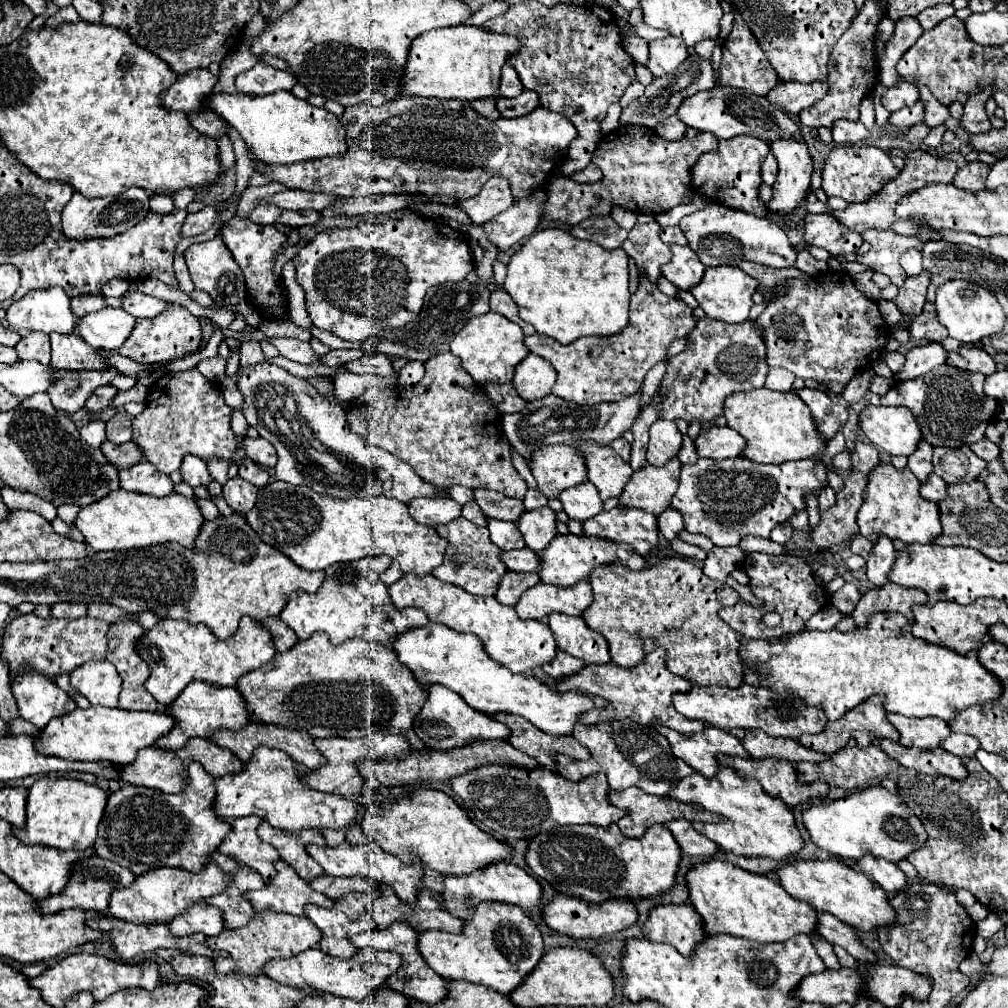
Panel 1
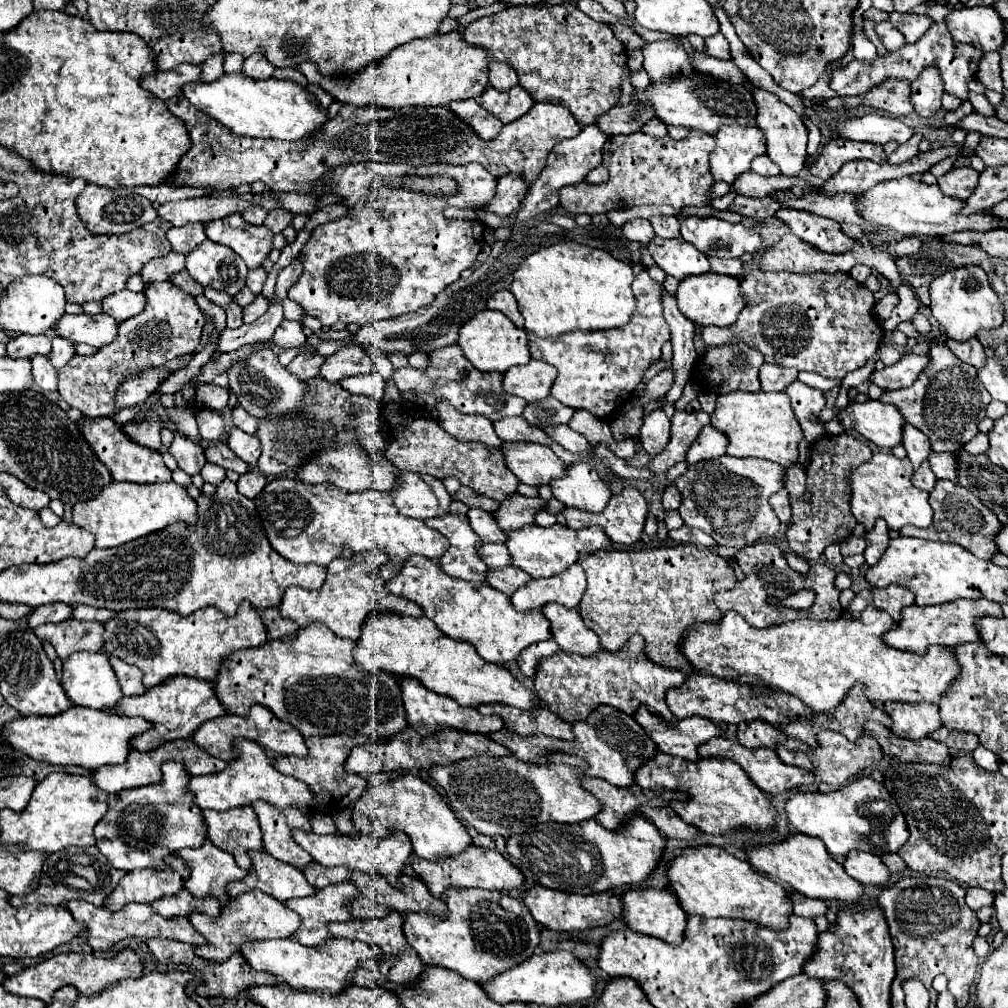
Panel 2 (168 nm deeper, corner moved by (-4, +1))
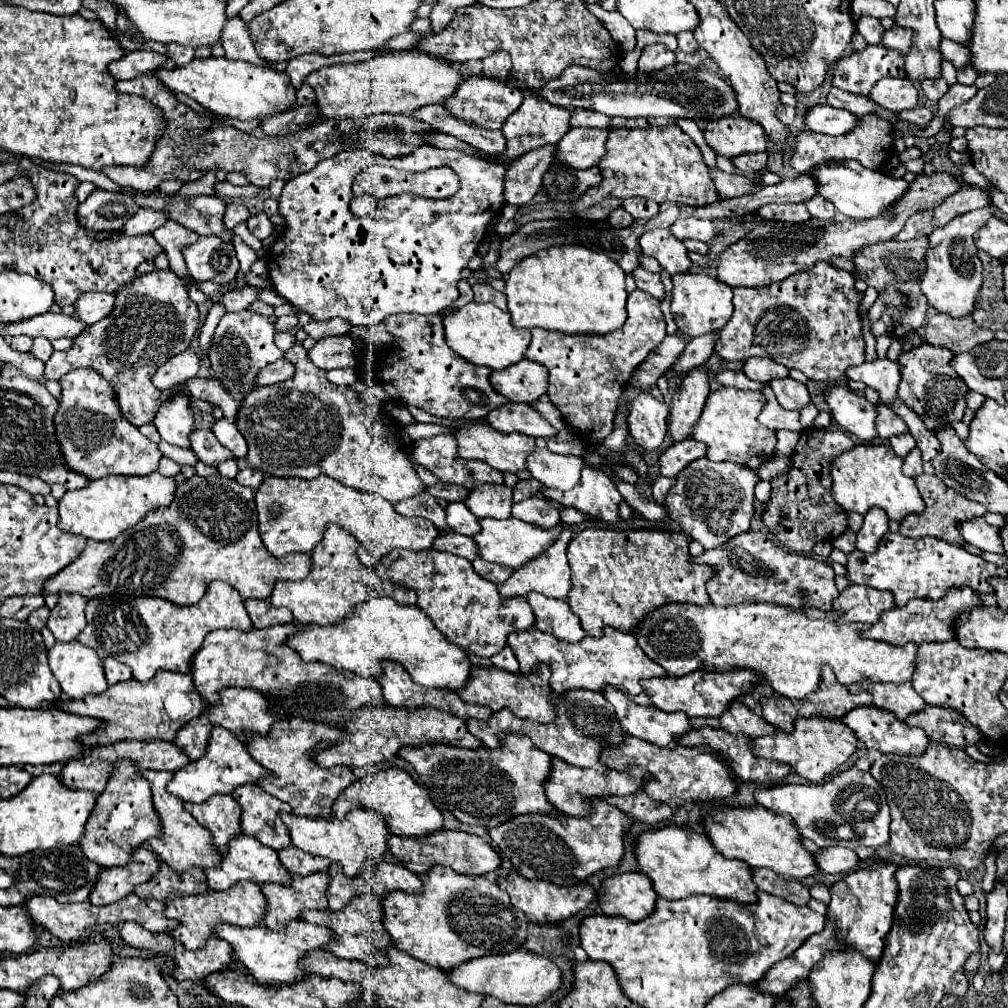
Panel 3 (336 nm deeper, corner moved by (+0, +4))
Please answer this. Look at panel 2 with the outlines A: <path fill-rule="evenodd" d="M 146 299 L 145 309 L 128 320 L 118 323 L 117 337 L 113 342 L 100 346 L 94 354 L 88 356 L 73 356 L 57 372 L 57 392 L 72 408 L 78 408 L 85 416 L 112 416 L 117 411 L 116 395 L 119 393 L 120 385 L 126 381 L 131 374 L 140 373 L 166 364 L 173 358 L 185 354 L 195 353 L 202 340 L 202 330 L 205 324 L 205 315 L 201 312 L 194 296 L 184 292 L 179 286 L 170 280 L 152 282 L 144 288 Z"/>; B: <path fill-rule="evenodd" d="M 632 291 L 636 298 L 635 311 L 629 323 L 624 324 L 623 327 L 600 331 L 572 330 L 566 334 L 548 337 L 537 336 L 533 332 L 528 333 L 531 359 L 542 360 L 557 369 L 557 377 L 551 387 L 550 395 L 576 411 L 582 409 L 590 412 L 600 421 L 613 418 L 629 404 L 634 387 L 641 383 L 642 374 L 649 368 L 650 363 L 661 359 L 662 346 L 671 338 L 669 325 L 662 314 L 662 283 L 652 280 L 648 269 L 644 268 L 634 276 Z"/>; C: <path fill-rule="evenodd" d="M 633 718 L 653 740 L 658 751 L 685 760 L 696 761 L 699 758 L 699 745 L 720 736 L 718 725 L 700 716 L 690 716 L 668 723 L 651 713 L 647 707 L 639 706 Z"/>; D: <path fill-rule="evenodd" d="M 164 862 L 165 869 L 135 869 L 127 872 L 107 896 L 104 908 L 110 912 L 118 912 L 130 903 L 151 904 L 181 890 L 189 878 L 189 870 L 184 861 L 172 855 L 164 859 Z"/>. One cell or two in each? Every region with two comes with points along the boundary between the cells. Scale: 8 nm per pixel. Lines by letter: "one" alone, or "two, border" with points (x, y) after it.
A: one
B: one
C: one
D: one

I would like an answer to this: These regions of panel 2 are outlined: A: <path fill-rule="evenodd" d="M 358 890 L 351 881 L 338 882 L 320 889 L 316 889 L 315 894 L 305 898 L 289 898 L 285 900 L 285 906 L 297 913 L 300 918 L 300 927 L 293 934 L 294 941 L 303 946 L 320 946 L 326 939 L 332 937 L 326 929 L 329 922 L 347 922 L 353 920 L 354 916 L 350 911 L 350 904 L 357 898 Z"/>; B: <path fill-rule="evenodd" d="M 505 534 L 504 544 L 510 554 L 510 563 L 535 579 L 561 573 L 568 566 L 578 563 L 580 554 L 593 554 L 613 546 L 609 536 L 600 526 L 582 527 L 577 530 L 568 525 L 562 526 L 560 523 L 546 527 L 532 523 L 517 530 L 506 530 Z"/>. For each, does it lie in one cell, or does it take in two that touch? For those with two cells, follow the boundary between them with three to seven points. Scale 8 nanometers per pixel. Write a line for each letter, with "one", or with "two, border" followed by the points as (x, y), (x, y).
A: one
B: one

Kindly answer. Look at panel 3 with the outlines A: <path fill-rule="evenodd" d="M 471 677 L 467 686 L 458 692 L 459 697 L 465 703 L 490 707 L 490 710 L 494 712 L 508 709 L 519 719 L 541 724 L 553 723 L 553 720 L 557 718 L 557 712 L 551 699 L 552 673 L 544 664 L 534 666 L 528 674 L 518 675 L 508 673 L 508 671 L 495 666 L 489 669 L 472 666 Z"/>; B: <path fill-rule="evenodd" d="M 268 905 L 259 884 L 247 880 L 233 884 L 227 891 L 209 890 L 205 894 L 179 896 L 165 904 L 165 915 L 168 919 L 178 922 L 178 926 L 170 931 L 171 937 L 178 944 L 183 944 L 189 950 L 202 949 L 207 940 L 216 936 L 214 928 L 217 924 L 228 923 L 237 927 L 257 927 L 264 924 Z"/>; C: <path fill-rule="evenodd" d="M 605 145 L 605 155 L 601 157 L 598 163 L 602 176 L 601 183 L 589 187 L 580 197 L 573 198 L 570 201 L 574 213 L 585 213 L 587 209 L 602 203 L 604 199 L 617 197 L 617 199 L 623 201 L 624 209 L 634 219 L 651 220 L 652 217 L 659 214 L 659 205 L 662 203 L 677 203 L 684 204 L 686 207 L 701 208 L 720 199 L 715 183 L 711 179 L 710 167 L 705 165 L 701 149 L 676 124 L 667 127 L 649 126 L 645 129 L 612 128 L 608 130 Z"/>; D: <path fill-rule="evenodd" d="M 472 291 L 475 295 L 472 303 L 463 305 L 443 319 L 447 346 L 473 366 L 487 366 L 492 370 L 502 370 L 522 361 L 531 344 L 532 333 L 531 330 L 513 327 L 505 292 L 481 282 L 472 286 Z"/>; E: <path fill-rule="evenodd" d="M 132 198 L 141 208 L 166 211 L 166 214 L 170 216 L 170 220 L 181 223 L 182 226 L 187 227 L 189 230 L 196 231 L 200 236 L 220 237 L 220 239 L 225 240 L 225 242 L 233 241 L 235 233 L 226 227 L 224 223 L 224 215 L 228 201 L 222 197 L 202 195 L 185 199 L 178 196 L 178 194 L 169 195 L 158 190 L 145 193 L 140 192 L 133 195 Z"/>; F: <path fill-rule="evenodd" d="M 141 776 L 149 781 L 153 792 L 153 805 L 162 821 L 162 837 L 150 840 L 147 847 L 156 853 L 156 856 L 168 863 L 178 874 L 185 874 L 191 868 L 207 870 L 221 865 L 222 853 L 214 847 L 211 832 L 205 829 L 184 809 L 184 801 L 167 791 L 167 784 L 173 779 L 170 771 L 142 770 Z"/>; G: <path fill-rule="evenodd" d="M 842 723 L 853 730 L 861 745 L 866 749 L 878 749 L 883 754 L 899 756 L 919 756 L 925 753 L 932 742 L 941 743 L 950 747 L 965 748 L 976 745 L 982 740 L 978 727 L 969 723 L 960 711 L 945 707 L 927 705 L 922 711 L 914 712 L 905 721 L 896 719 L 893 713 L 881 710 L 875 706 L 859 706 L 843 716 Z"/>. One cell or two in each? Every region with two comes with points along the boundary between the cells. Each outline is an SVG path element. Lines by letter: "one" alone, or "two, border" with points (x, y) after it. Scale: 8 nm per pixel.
A: one
B: one
C: two, border (622, 200), (628, 197), (641, 196), (660, 203)
D: two, border (474, 299), (476, 302), (491, 303), (507, 311)
E: one
F: one
G: two, border (904, 722), (910, 726), (918, 726), (932, 741)

